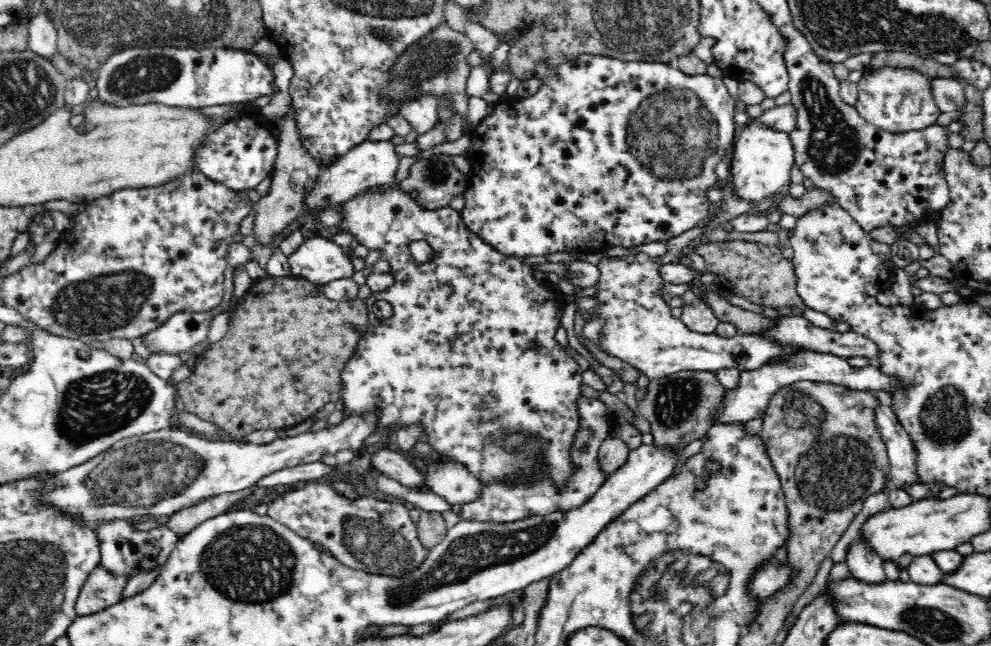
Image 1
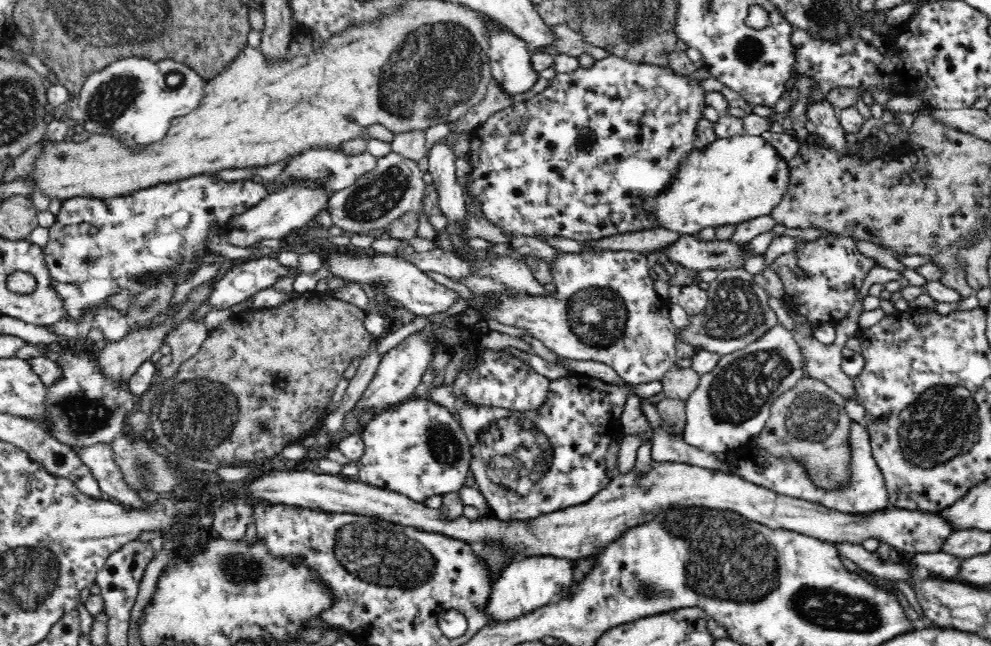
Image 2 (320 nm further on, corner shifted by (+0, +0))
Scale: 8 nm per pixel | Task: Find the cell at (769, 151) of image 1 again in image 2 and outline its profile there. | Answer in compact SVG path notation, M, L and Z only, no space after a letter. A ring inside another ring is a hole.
M744 133L742 136L716 138L714 142L702 149L692 150L692 154L680 164L672 188L659 198L646 202L646 209L659 212L660 227L692 235L703 228L737 226L760 216L771 215L772 209L783 199L789 183L789 166L780 156L776 147L762 135Z

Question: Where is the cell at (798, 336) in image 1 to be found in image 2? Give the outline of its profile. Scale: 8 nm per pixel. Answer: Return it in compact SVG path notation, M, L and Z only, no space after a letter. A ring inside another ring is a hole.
M732 267L722 269L716 280L706 290L708 304L702 314L690 316L690 326L677 330L677 339L694 348L706 349L721 355L734 354L756 342L772 326L778 324L776 312L768 304L767 292L753 279L746 269Z

